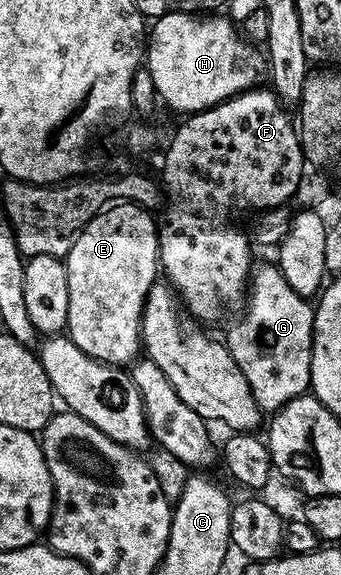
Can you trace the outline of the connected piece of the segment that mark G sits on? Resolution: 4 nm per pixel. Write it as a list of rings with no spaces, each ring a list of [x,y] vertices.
[[[280,266],[260,267],[251,275],[246,311],[238,323],[230,325],[223,342],[231,357],[235,357],[235,365],[243,369],[243,377],[247,377],[247,385],[251,385],[262,412],[272,413],[310,390],[315,307],[306,296],[287,285]]]

